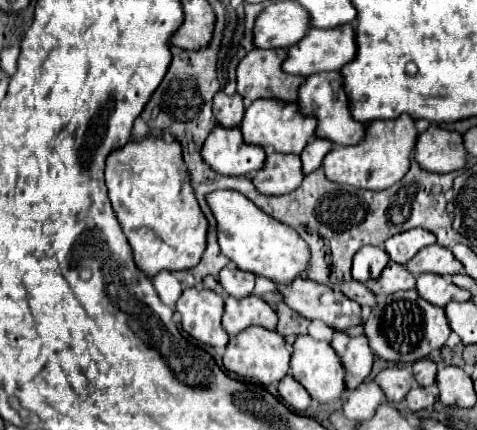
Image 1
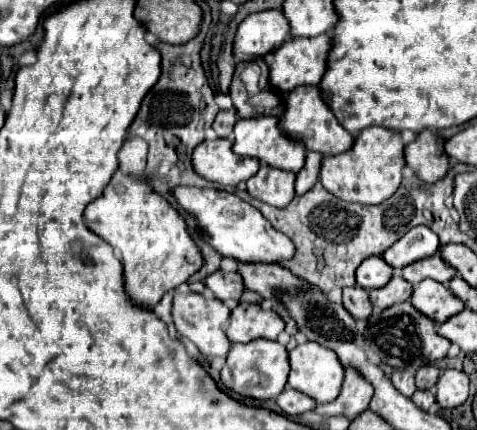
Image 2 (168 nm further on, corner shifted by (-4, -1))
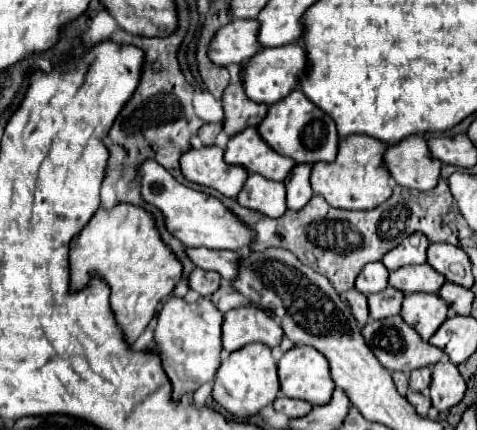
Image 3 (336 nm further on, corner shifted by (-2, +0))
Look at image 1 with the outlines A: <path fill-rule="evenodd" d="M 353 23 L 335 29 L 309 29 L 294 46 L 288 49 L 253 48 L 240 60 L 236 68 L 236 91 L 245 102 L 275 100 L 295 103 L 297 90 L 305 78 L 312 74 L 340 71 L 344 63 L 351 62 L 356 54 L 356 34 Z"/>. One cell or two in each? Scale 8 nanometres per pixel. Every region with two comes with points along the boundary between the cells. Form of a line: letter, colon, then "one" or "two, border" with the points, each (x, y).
A: two, border (286, 49), (284, 59), (280, 63), (280, 68), (285, 73), (304, 78)

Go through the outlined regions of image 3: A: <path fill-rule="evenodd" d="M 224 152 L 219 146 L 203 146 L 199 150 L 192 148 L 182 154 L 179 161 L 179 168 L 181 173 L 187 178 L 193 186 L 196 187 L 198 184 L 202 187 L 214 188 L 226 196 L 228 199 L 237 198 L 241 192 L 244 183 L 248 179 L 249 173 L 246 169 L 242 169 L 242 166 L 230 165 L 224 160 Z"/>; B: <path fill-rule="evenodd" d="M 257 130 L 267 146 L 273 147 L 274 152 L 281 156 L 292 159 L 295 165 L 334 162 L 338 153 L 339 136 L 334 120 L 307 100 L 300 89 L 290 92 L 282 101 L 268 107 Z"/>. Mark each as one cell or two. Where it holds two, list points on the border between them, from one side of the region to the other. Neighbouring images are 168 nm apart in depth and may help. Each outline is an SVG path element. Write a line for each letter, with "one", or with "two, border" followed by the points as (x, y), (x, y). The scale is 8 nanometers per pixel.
A: one
B: one

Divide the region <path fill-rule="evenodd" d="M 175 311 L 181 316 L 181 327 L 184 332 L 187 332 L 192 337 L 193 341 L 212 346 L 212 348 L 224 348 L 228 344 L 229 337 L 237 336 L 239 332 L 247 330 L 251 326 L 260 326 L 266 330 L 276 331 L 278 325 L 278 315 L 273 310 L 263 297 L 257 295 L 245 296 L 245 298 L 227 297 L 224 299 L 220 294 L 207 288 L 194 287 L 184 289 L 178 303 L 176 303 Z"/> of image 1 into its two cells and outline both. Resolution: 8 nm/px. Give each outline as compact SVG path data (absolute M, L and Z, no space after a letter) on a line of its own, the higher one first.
M203 286L184 289L175 307L182 318L182 330L193 341L212 348L224 348L229 341L221 323L224 310L225 299Z
M251 295L239 299L234 297L225 299L221 323L229 337L237 336L239 332L256 325L276 331L278 321L275 310L263 300L263 297Z

